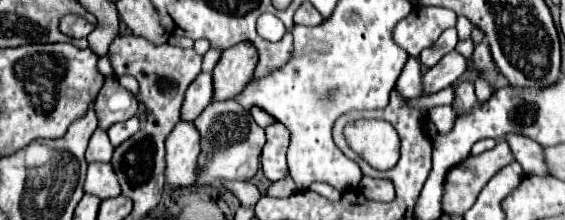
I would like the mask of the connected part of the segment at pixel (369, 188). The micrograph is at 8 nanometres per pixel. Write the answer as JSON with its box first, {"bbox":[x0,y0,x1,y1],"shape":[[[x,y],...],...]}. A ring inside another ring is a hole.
{"bbox":[361,177,395,201],"shape":[[[363,177],[361,179],[361,193],[369,201],[393,201],[395,189],[389,179],[373,179],[373,177]]]}

